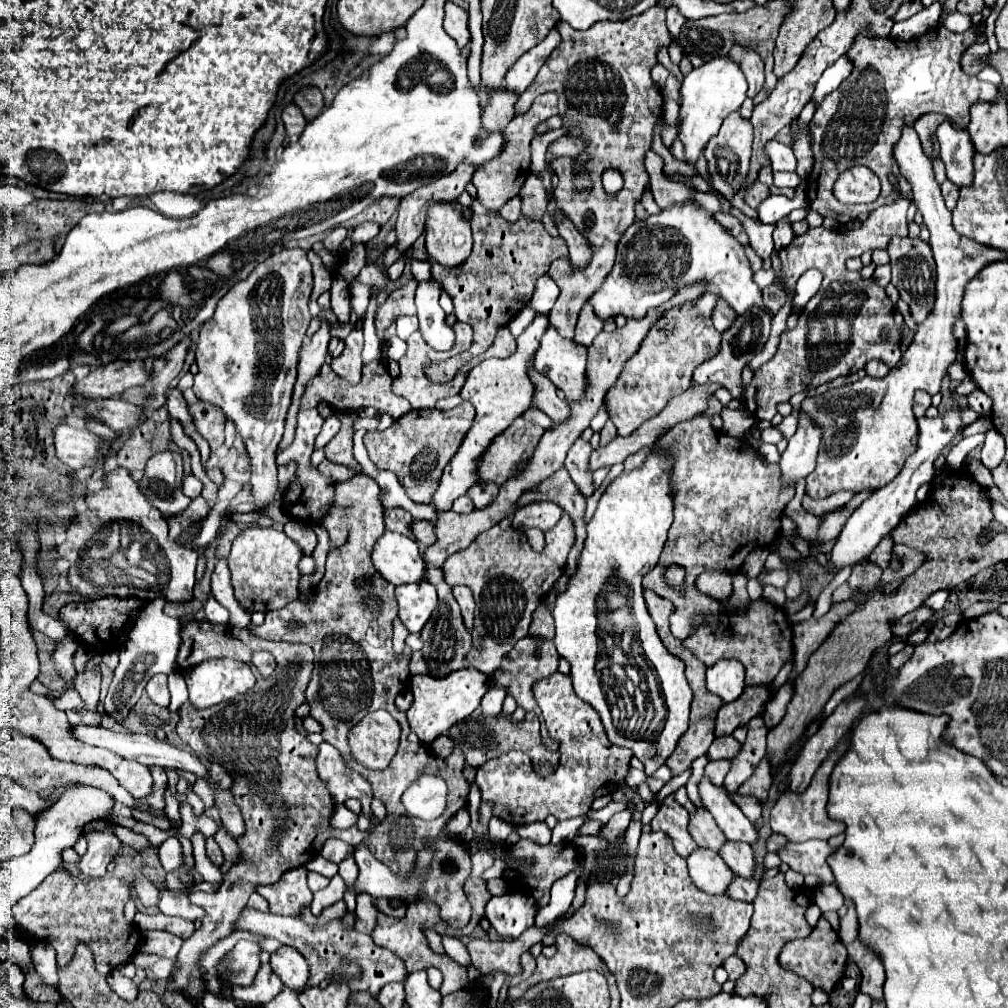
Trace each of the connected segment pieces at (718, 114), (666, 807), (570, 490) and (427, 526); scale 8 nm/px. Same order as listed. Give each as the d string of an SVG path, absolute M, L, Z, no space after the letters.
M713 57L701 67L693 69L689 75L685 75L681 95L683 95L683 105L681 105L681 127L679 127L679 139L685 145L685 155L691 163L697 161L699 153L705 149L707 141L717 135L723 119L737 111L741 103L745 101L745 91L747 91L747 81L745 75L739 71L737 63L729 57Z
M667 797L655 815L655 821L651 821L653 831L665 831L673 839L673 847L681 857L689 857L697 843L693 843L693 837L689 835L689 811L675 801L675 797Z
M561 467L559 471L555 471L549 479L545 479L543 483L539 483L537 487L529 489L521 499L517 507L529 505L533 501L553 501L559 507L563 507L563 511L567 511L575 523L575 545L569 551L569 559L565 565L565 573L573 575L577 569L577 557L583 549L583 541L585 541L585 521L583 521L583 513L585 513L585 497L577 491L577 485L571 481L569 473L565 471L565 467Z
M417 521L417 523L413 523L413 533L415 533L415 537L417 537L425 547L431 547L431 545L437 541L435 525L433 525L431 521Z

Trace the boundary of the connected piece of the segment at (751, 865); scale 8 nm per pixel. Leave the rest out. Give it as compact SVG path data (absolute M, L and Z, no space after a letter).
M727 841L721 847L721 857L725 859L725 863L733 869L735 875L751 879L755 875L757 869L757 861L753 855L753 849L747 843L733 843Z

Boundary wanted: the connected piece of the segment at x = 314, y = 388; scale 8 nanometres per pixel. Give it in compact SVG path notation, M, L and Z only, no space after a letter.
M373 361L365 365L365 373L361 377L361 381L357 385L349 385L347 379L341 379L339 375L333 373L333 369L329 365L323 365L321 371L309 379L309 383L305 385L305 395L301 399L301 409L305 407L317 407L321 401L325 401L333 411L337 413L355 413L361 411L365 407L375 407L381 411L387 411L393 419L399 419L401 415L411 411L411 405L407 399L393 395L391 391L391 375L387 371L387 361Z

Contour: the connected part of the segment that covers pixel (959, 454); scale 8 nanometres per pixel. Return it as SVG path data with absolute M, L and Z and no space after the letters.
M983 433L961 439L957 445L952 447L946 457L946 461L950 463L954 469L959 469L962 467L963 461L969 452L978 446L983 446L984 440L985 435Z

